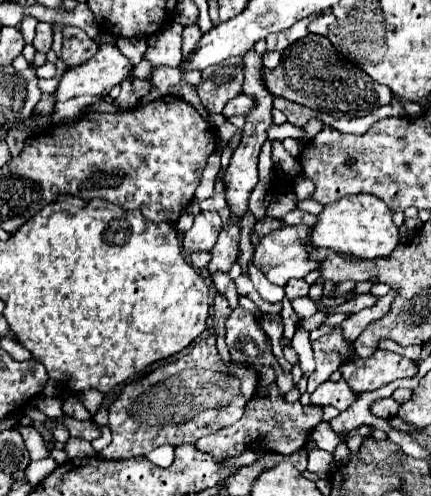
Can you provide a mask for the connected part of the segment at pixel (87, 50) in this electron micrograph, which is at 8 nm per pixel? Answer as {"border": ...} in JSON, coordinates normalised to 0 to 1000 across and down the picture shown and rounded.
{"border":[[[148,54],[148,95],[144,95],[144,119],[153,123],[158,135],[186,131],[204,123],[213,111],[223,111],[227,91],[218,79],[200,71],[200,63],[181,54]]]}

